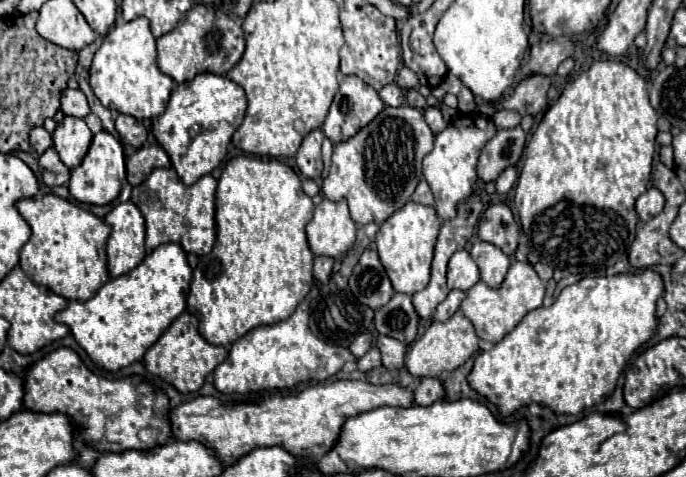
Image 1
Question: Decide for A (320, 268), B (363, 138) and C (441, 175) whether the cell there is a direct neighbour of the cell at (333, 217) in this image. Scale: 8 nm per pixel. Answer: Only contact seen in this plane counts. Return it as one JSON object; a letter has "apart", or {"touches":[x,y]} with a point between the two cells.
{"A":{"touches":[325,256]},"B":{"touches":[347,205]},"C":"apart"}

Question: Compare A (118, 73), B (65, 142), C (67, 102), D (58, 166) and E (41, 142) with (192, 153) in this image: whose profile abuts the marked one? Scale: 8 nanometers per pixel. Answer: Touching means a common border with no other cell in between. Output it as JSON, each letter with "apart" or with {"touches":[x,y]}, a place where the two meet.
{"A":{"touches":[166,105]},"B":"apart","C":"apart","D":"apart","E":"apart"}

